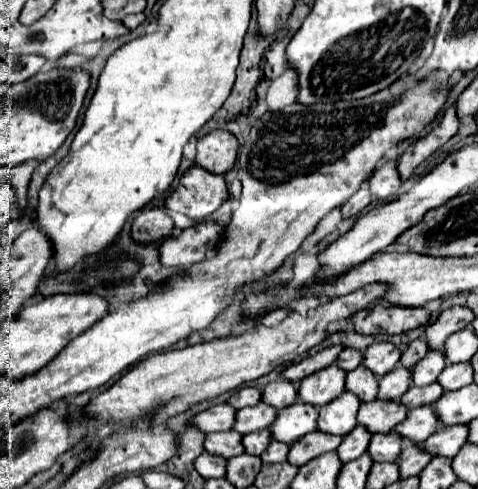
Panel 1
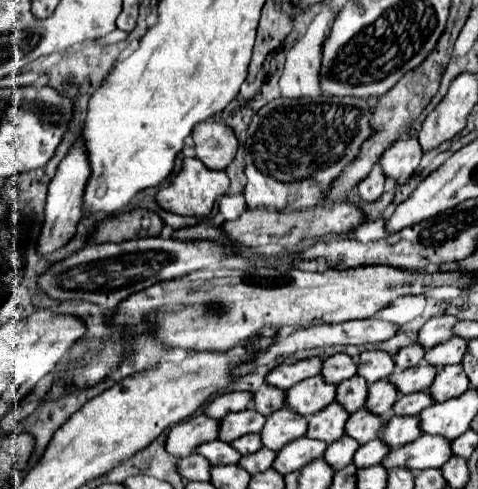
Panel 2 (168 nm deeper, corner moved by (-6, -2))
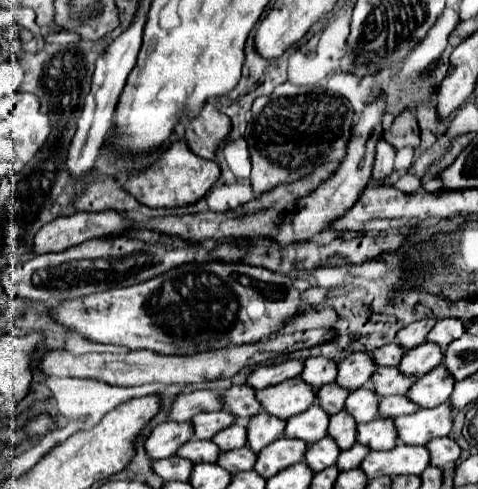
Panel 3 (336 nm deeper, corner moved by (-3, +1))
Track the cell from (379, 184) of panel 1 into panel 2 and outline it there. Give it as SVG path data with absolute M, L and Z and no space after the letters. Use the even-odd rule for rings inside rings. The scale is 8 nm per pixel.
M408 138L408 140L396 140L380 158L380 164L384 172L392 178L396 178L398 184L404 184L414 170L418 168L422 158L422 148L418 138Z

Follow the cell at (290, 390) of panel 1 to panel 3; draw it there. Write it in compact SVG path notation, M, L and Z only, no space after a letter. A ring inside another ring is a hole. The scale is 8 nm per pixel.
M233 385L227 391L223 391L223 403L231 409L231 413L245 421L255 417L255 413L261 411L259 401L255 401L255 391L249 385Z

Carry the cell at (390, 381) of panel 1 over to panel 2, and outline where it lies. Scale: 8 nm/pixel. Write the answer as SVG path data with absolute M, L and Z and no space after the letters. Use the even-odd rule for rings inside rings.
M378 380L378 384L372 384L368 388L368 396L366 396L366 410L384 416L392 410L394 400L398 398L398 392L394 388L394 384L390 384L390 380Z

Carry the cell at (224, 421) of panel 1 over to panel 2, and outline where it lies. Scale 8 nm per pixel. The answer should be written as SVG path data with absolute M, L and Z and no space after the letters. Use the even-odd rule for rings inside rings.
M200 414L174 424L166 436L166 452L172 456L188 456L196 446L218 438L218 420Z

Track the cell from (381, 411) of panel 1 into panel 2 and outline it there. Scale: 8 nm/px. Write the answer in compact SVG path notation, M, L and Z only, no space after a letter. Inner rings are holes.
M362 408L354 414L350 414L350 418L346 420L344 432L350 438L354 438L358 444L366 444L376 438L382 424L386 424L386 420L382 416L374 416L372 412L366 412L366 408Z

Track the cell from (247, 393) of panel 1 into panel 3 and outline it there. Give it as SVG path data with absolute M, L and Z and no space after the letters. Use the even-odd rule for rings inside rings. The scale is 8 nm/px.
M209 389L183 393L175 399L171 407L171 419L175 421L191 421L197 413L203 411L219 411L223 409L223 401L219 401L219 393L213 393Z

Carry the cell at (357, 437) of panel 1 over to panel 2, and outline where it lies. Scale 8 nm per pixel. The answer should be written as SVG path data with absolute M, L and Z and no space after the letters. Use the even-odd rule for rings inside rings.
M342 436L340 440L328 444L328 448L324 452L324 460L334 470L342 470L344 466L348 466L352 462L352 456L356 450L358 450L358 444L354 444L354 440L350 440L348 436Z

